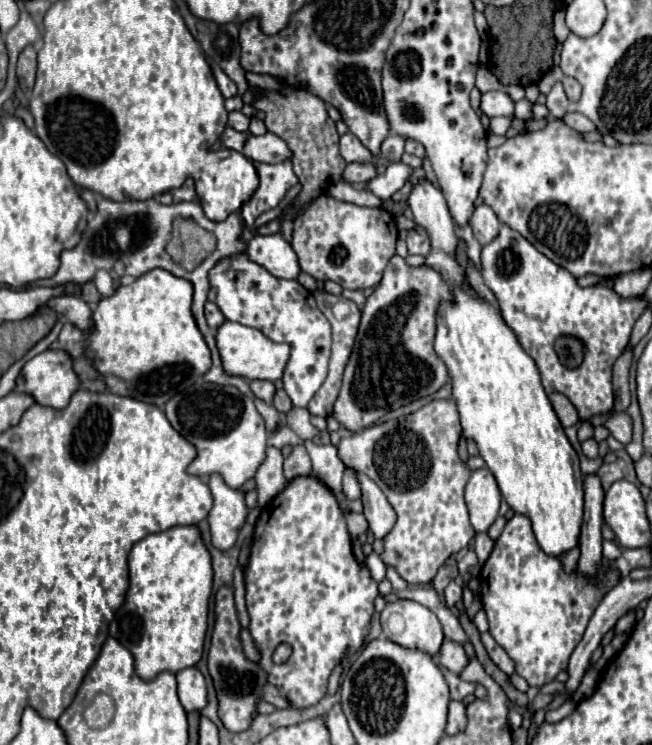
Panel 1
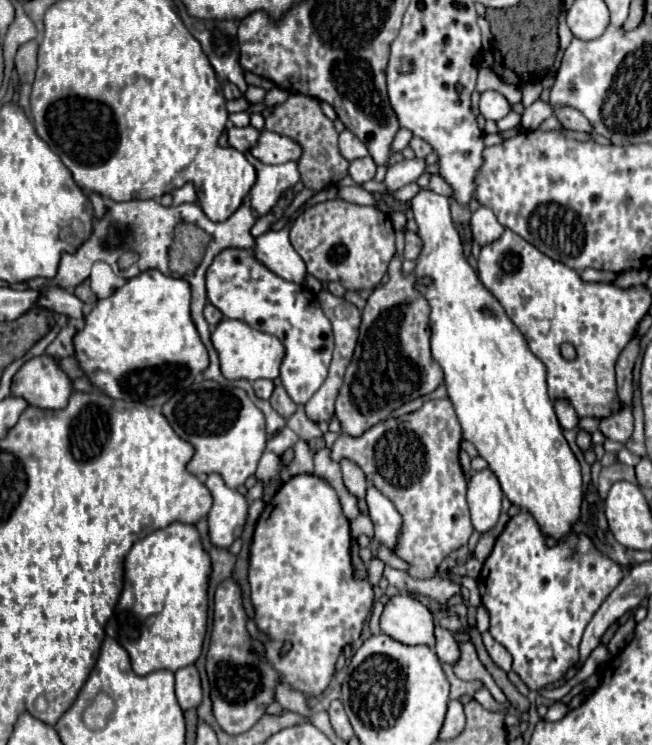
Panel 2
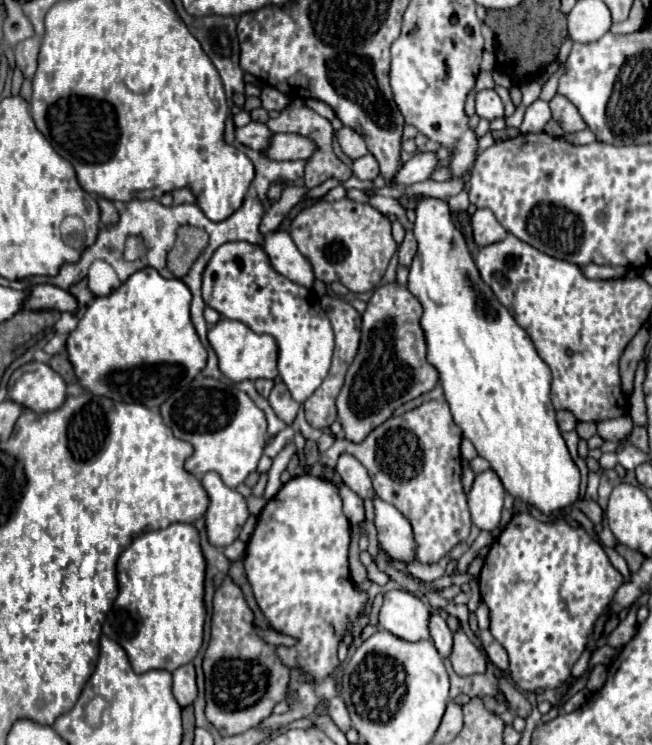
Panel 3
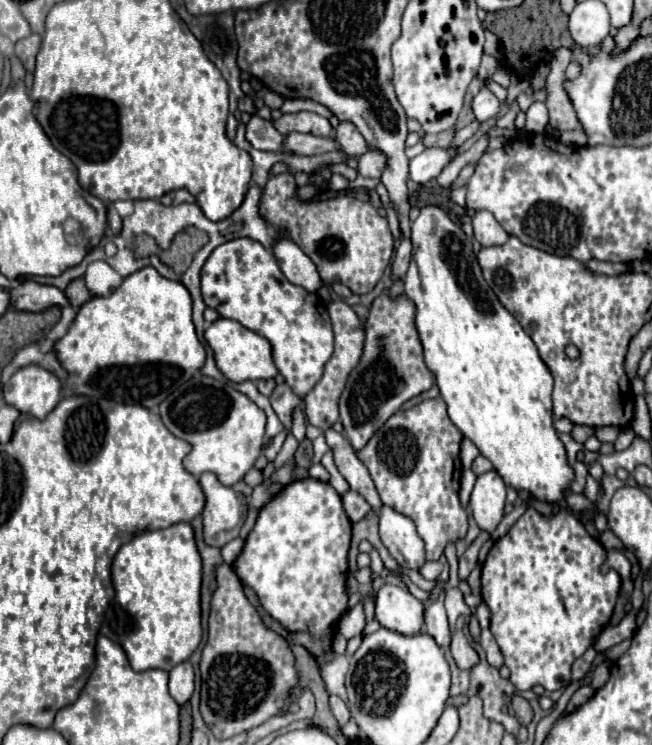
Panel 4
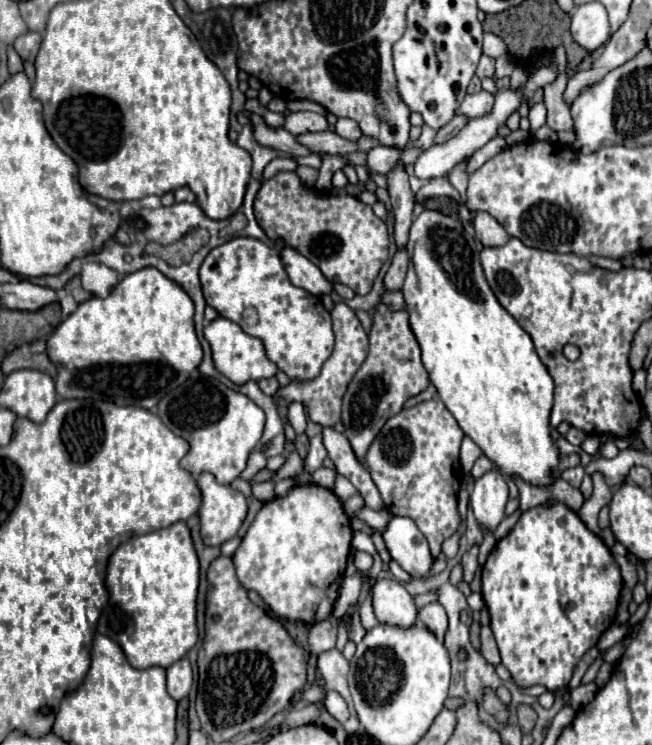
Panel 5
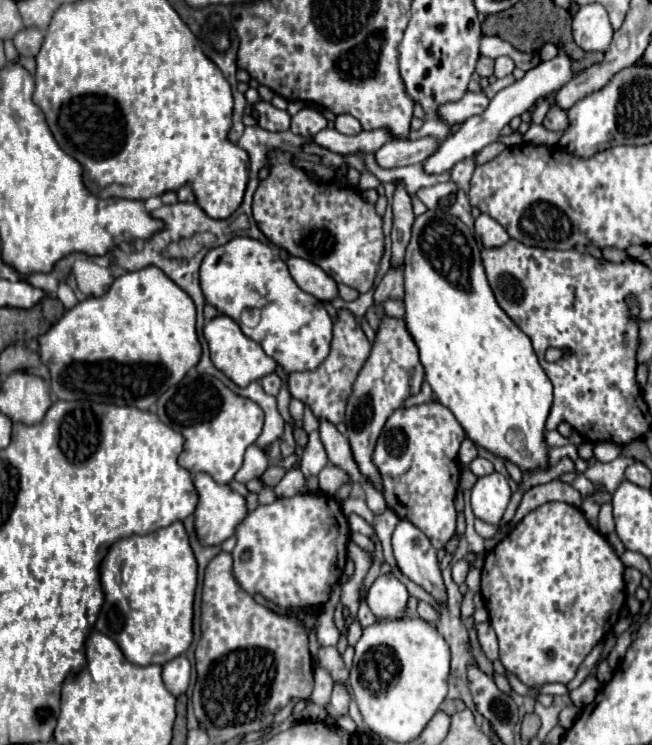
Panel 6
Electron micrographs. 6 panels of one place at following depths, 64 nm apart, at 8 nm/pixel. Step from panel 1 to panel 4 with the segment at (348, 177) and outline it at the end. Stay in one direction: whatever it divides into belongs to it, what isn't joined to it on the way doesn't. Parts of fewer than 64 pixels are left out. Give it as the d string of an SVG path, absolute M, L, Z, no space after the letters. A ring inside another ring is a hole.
M370 148L364 156L358 158L358 168L362 176L368 178L380 178L380 172L386 168L388 158L384 156L384 152L376 152L374 148Z

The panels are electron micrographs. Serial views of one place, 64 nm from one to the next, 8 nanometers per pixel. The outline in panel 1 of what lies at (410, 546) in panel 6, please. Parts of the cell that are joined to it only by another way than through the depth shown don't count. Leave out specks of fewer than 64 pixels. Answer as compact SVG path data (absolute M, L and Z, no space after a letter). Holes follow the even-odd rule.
M358 474L358 480L360 480L360 486L362 486L364 516L368 518L370 530L376 538L384 540L384 536L388 536L388 532L392 530L392 524L396 524L396 512L388 504L388 498L376 486L376 482L372 482L364 474Z

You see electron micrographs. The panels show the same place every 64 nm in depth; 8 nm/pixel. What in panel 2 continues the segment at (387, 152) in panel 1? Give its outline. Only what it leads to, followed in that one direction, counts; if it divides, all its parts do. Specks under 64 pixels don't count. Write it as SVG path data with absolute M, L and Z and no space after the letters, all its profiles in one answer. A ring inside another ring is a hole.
M402 128L402 130L396 134L394 142L392 142L392 150L394 150L394 152L402 150L404 146L408 146L408 142L410 142L410 140L412 140L412 132L408 132L406 128Z

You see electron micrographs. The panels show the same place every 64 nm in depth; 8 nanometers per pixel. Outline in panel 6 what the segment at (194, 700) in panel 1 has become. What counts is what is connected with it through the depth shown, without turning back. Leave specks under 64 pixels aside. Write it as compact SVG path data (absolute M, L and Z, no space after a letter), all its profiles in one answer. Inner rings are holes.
M182 654L182 656L176 656L174 660L170 660L168 664L164 664L162 676L164 676L166 688L174 696L184 694L188 684L190 684L190 662L188 662L188 658Z

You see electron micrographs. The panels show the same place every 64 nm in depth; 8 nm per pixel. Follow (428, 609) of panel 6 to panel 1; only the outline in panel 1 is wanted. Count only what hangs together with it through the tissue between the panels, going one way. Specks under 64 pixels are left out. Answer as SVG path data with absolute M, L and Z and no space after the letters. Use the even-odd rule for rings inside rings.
M444 638L444 644L442 644L436 660L438 660L438 664L446 666L454 674L460 674L462 668L468 664L468 656L466 656L464 648L458 642L448 640L448 638Z

